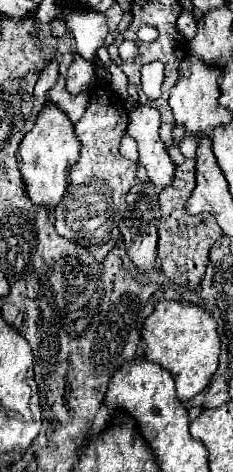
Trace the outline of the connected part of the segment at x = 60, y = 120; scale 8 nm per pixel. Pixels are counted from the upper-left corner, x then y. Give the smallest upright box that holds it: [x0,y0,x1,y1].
[18,104,80,208]

